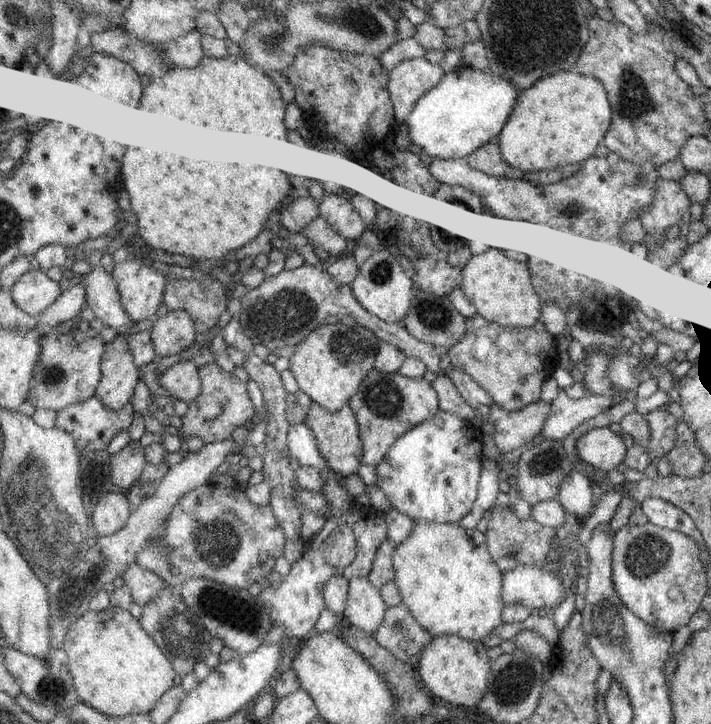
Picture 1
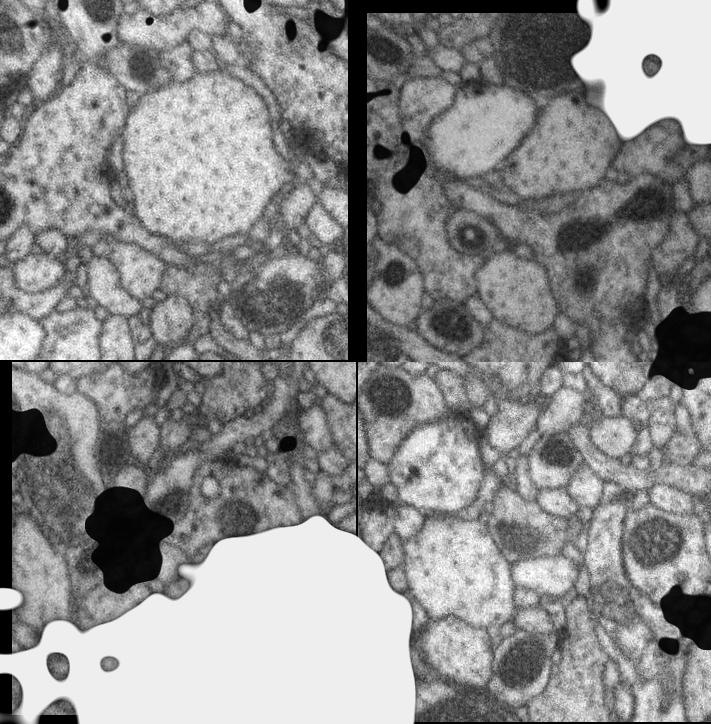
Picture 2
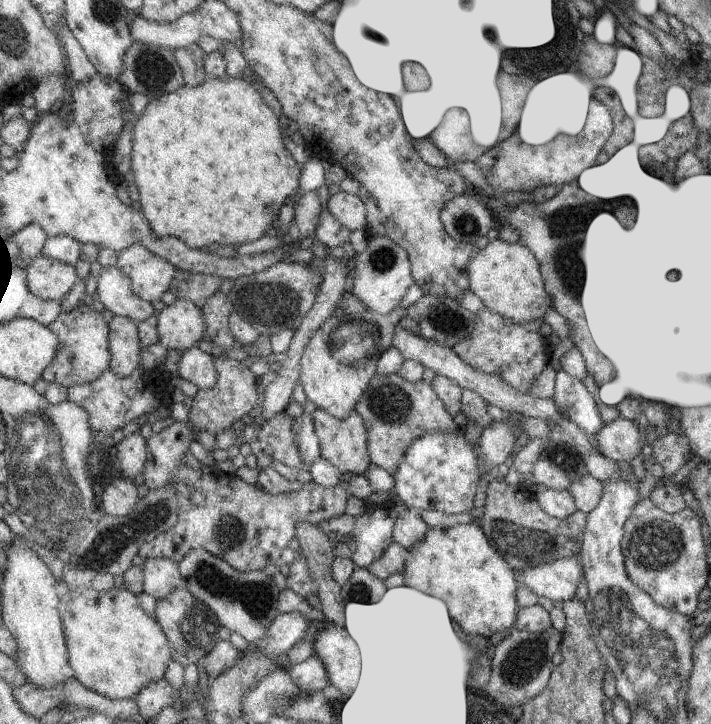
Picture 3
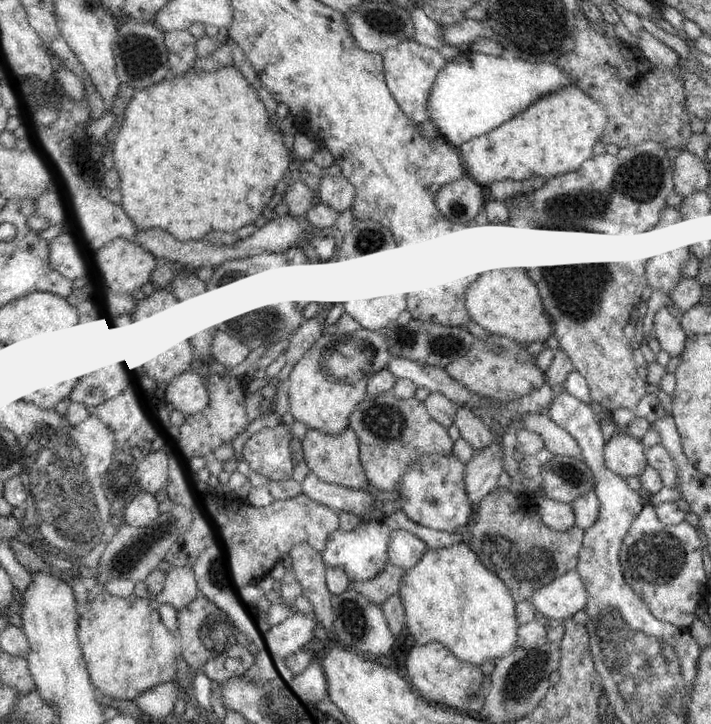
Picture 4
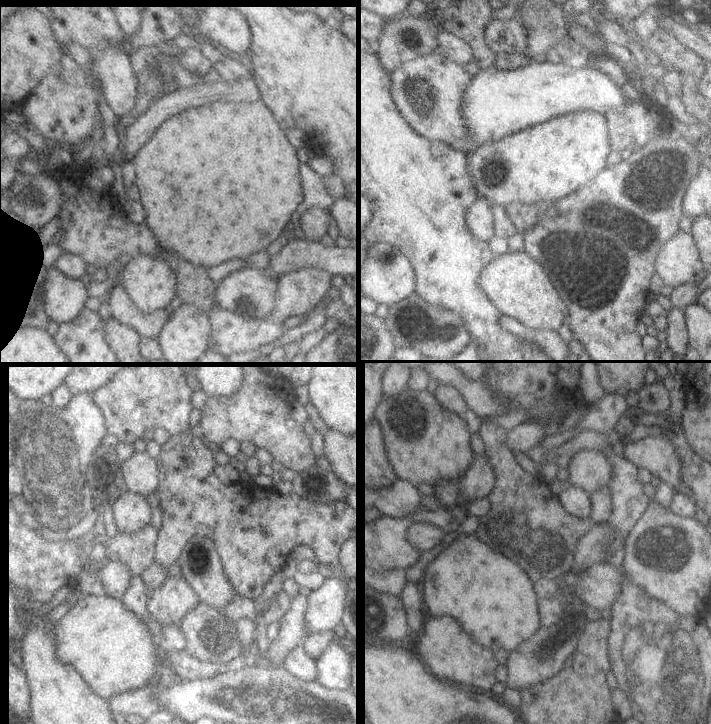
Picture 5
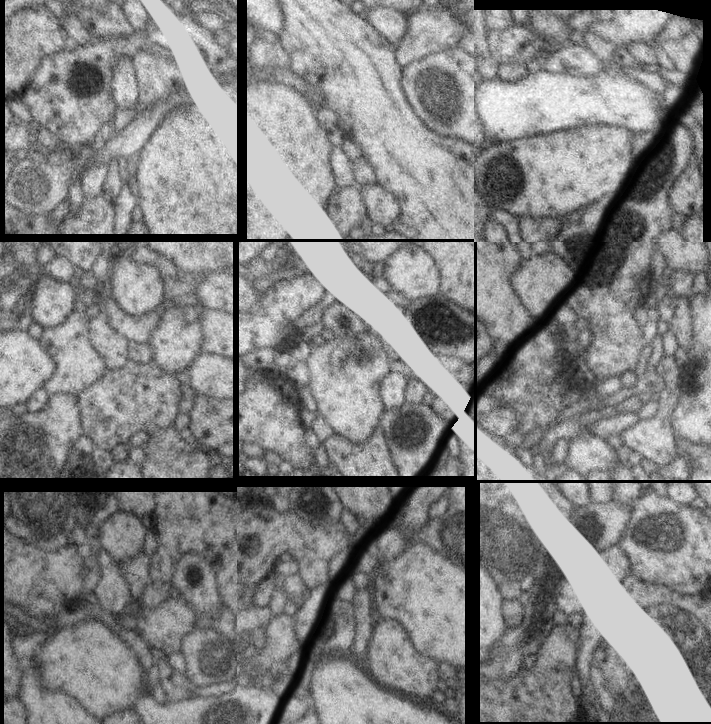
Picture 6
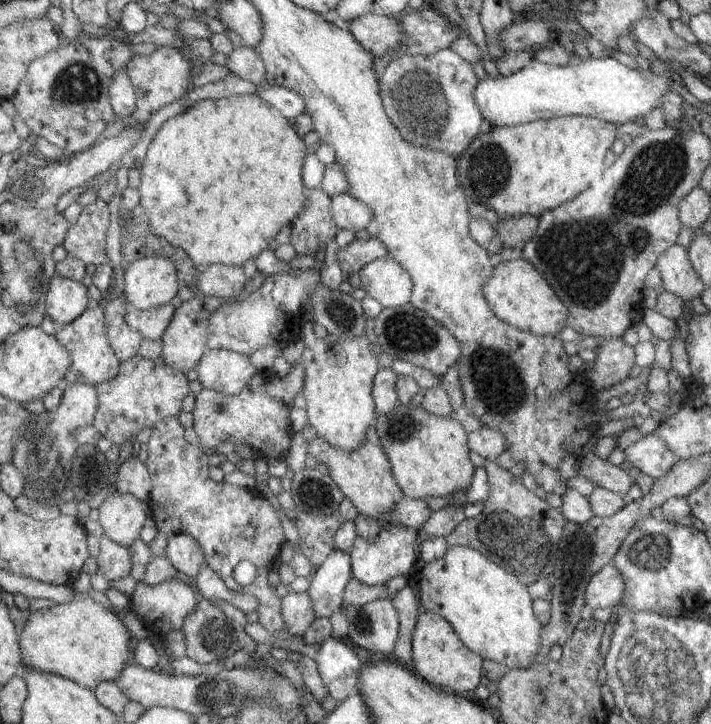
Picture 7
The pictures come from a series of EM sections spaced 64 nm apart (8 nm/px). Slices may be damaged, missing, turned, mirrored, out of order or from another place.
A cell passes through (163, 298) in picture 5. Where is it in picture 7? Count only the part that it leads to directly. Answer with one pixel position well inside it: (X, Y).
(149, 283)

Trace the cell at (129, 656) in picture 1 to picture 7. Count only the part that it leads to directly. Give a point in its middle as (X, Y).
(79, 640)

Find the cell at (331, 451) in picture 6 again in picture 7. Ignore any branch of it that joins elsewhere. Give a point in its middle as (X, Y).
(365, 477)

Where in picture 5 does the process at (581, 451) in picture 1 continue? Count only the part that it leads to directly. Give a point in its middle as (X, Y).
(657, 455)

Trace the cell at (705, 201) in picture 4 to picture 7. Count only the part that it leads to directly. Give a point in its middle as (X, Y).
(708, 262)

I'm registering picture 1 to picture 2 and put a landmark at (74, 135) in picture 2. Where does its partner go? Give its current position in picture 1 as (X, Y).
(77, 154)

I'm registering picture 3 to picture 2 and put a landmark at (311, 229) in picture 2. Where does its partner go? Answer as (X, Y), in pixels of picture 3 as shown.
(319, 231)

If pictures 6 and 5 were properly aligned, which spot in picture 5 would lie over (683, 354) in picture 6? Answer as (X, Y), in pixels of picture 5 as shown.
(686, 373)

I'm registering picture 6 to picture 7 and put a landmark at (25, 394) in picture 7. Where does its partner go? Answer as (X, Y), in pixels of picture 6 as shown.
(9, 402)

